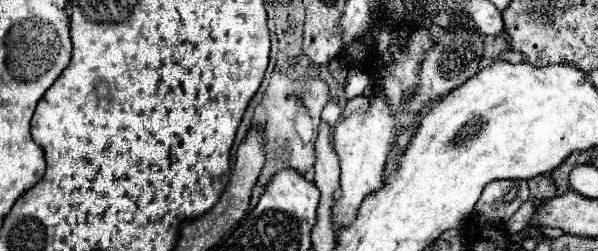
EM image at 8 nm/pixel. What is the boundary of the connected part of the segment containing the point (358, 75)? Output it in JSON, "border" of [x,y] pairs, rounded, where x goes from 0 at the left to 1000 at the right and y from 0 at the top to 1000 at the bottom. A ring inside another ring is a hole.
{"border":[[[599,263],[589,271],[582,287],[582,335],[579,335],[579,359],[575,359],[575,390],[585,398],[592,382],[602,382],[609,367],[609,351],[615,343],[615,319],[619,319],[619,303],[609,271],[599,271]]]}

